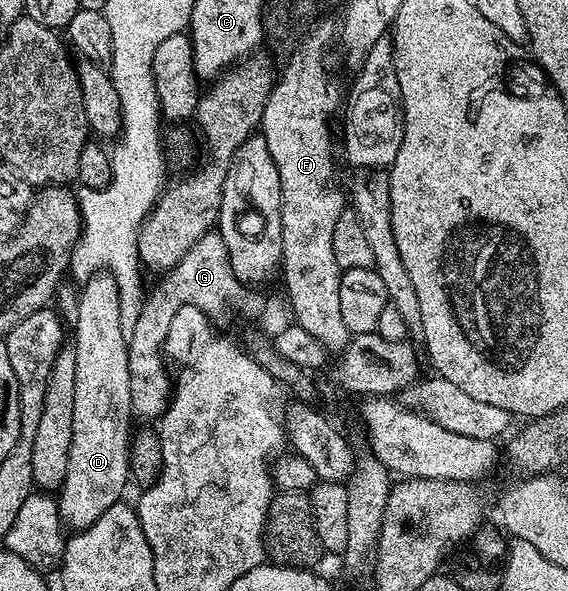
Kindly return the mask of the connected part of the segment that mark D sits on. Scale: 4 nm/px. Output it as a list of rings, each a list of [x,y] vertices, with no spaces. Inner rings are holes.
[[[102,271],[83,281],[81,288],[74,317],[74,434],[70,438],[66,478],[58,490],[61,521],[72,530],[88,528],[110,506],[121,503],[120,495],[130,484],[128,454],[134,423],[128,342],[120,317],[118,286],[109,272]]]

